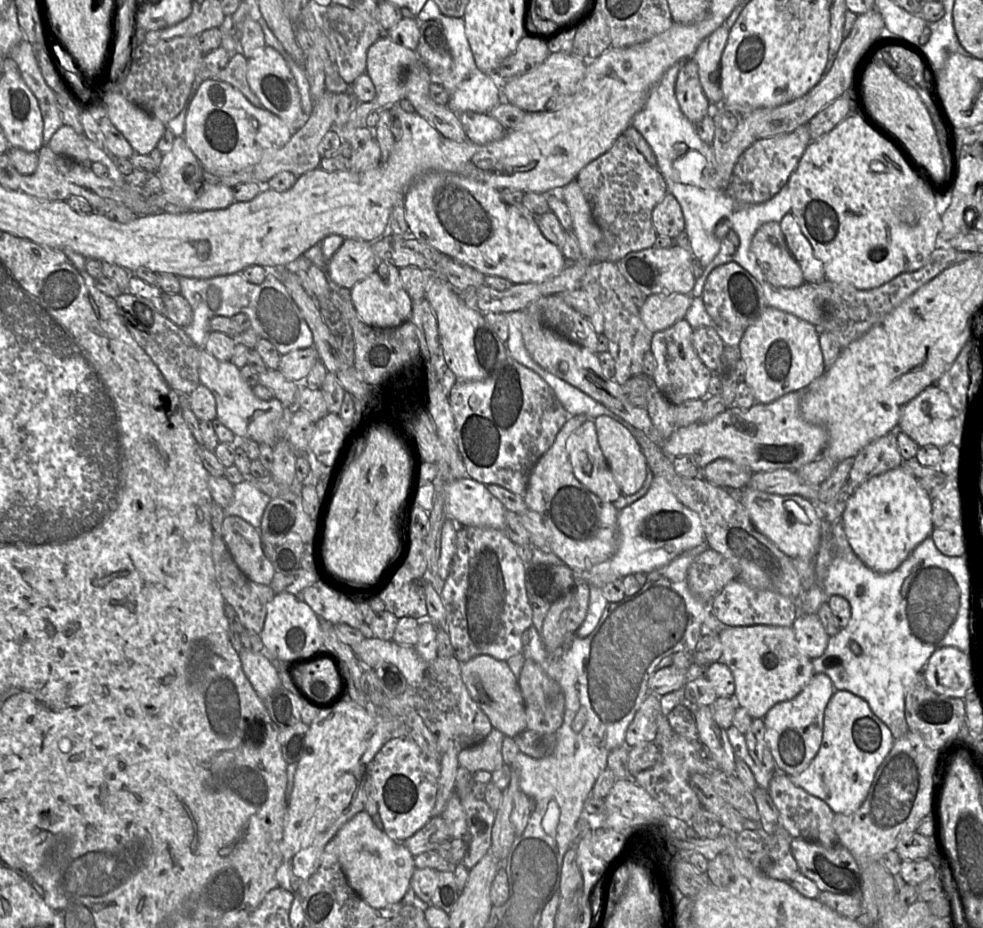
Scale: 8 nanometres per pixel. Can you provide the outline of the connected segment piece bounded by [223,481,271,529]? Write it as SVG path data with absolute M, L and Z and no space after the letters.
M248 481L236 484L233 488L232 502L223 508L225 517L239 516L253 527L259 529L263 513L271 497L261 492Z

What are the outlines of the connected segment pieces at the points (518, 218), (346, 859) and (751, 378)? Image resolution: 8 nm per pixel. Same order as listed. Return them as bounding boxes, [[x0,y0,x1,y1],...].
[[404,171,566,284],[334,811,416,910],[738,306,826,403]]

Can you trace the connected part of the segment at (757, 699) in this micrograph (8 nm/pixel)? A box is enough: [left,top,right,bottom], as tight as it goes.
[702,608,815,719]

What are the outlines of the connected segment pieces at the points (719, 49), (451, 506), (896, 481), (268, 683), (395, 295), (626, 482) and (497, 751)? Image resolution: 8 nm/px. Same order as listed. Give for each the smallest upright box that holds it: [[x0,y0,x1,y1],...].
[[692,26,730,106],[447,477,506,531],[841,465,934,574],[239,649,281,700],[351,263,412,329],[594,418,647,495],[458,729,505,773]]

